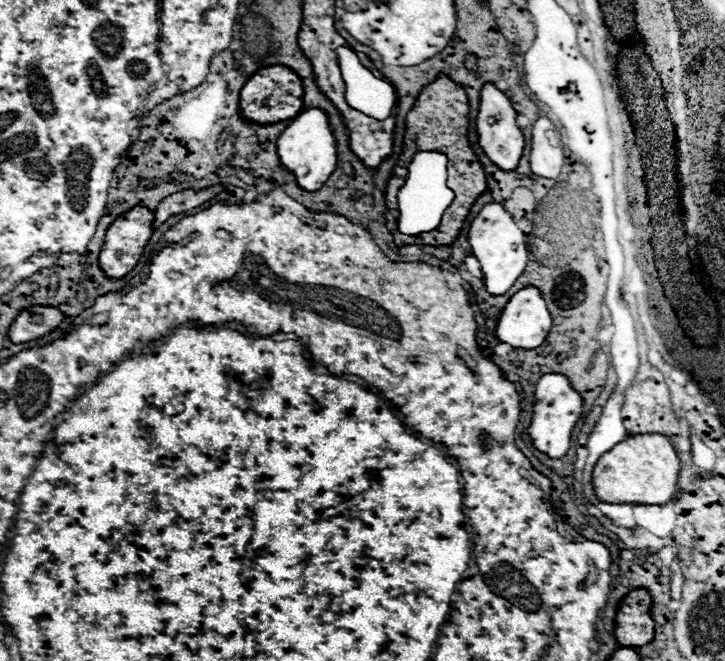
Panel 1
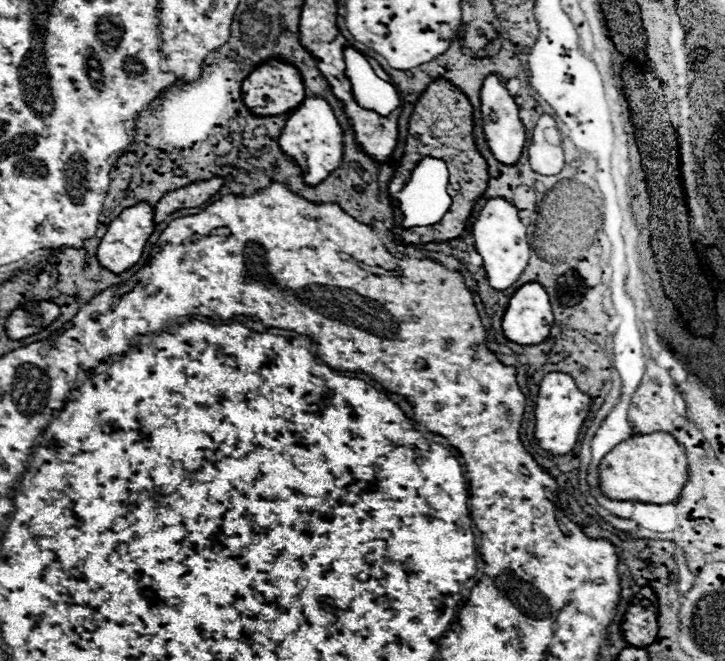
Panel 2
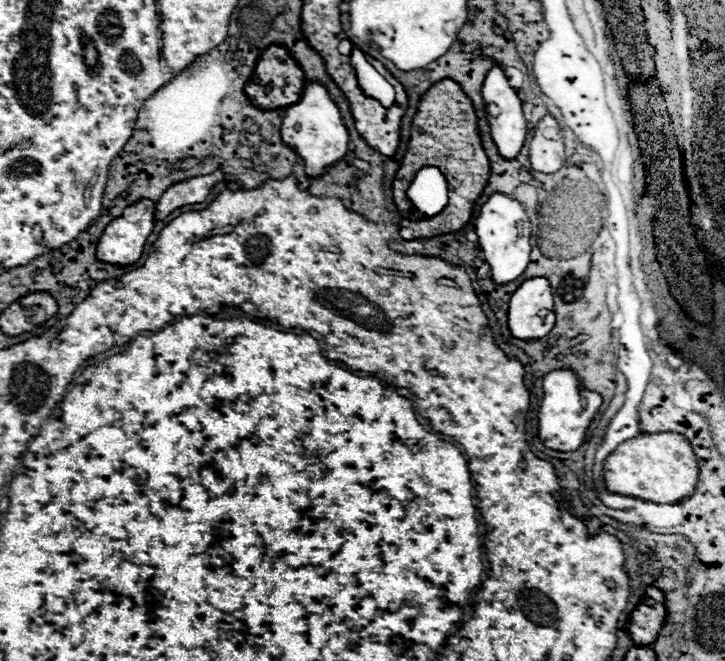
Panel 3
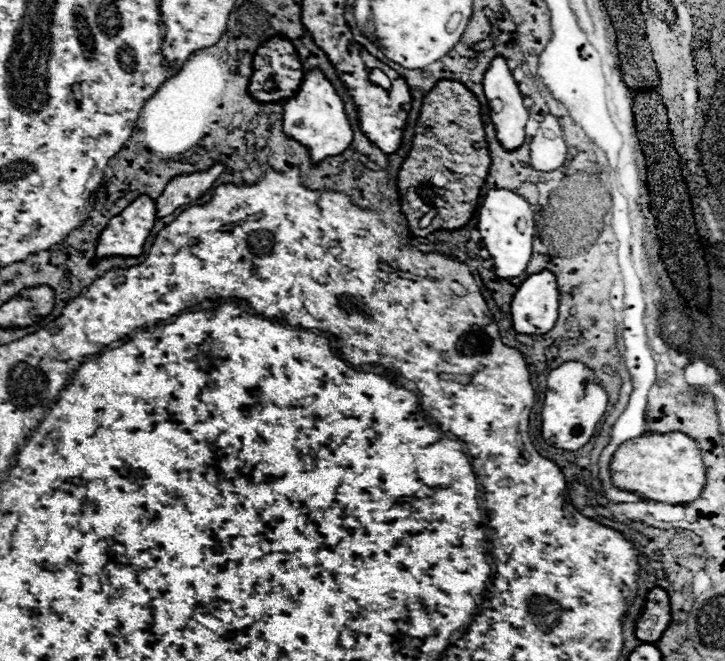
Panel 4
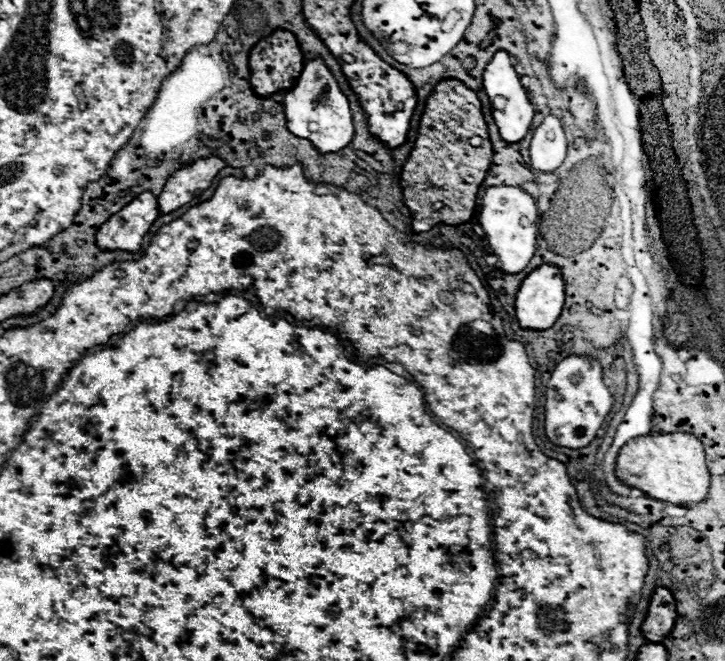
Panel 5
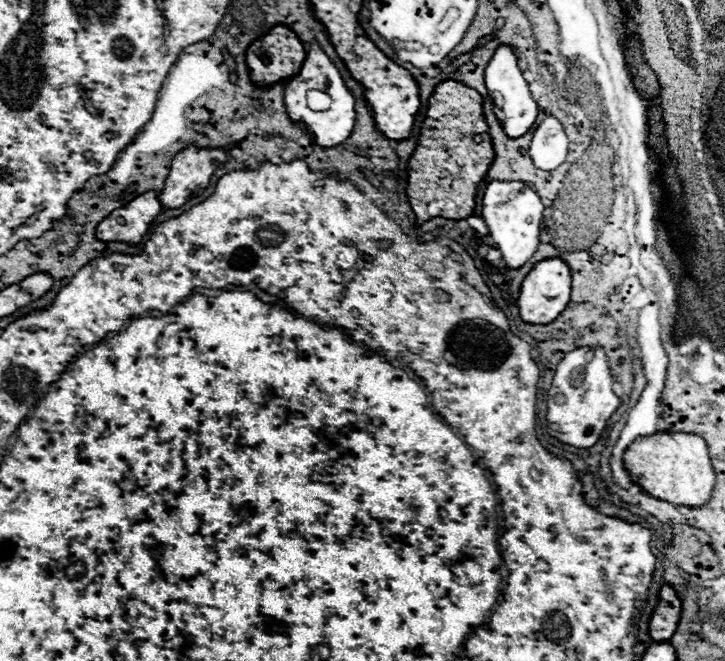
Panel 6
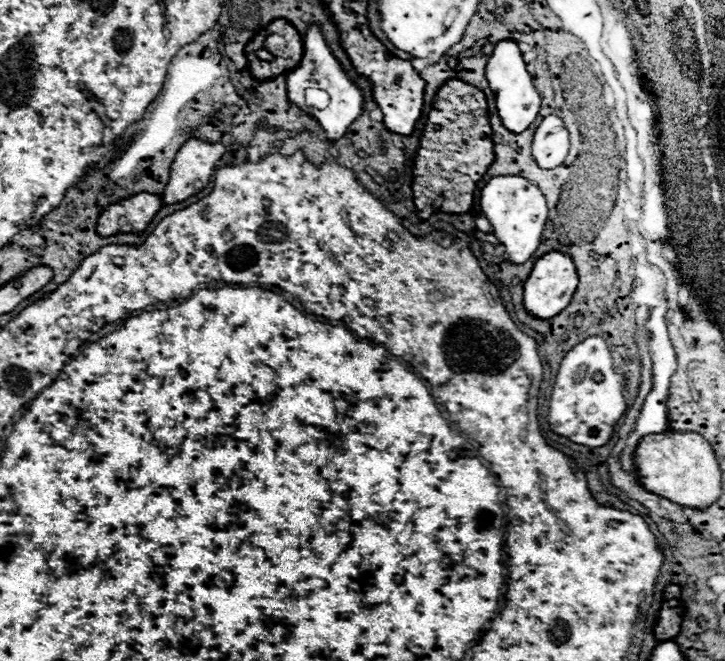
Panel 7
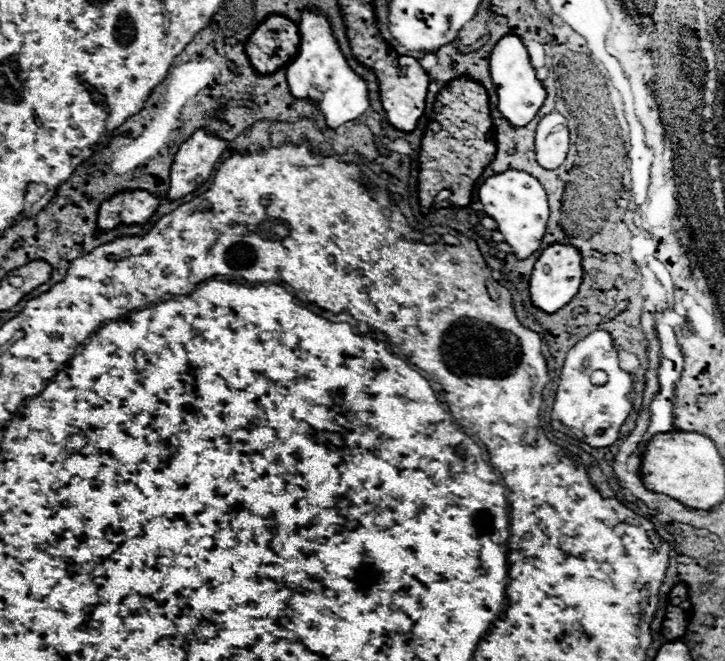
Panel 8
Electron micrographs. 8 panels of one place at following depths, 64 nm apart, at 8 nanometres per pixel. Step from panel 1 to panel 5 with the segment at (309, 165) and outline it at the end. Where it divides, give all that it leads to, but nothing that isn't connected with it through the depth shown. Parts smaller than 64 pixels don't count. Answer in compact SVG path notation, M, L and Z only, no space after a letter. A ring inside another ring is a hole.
M320 56L304 64L302 74L298 76L298 82L284 94L284 114L286 114L286 124L290 132L294 132L300 138L310 140L322 154L344 148L354 136L350 102L346 94L340 90L334 74L328 70L328 66L324 64ZM314 96L324 96L326 104L314 106L312 102Z

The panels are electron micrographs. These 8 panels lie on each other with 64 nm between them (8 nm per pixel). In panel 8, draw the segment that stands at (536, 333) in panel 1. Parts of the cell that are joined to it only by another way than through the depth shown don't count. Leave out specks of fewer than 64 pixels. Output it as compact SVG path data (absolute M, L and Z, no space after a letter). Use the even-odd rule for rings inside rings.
M550 244L538 258L532 278L530 278L530 294L532 294L532 302L542 308L544 312L556 312L562 306L566 306L578 292L580 284L584 278L584 270L582 270L582 254L576 246L570 244Z

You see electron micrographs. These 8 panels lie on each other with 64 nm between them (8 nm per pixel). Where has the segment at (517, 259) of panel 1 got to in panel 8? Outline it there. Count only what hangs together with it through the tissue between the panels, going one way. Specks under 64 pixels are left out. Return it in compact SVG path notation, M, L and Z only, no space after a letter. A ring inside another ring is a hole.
M506 170L494 174L478 188L478 196L484 212L498 222L498 232L504 234L504 240L512 246L518 258L526 258L540 248L540 240L546 234L550 206L544 186L534 176L522 170Z

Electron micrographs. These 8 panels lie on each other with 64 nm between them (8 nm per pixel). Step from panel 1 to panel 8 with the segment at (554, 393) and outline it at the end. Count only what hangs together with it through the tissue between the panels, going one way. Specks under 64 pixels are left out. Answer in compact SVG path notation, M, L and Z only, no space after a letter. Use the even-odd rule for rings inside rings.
M596 330L570 348L562 366L562 376L552 412L552 424L556 420L562 422L562 426L554 426L556 430L578 438L594 448L612 446L620 436L622 424L632 412L632 402L628 400L628 394L634 388L634 378L620 368L618 350L612 342L614 340L606 330ZM596 370L604 370L608 374L608 382L604 386L596 386L590 382L590 376Z

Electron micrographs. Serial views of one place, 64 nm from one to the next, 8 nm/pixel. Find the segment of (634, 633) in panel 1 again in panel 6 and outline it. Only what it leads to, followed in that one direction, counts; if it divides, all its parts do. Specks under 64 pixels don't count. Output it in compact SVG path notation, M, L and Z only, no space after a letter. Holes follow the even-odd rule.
M662 586L660 596L664 596L664 600L658 598L658 606L654 608L654 614L650 618L650 636L656 642L666 642L676 632L682 614L682 602L672 586Z

